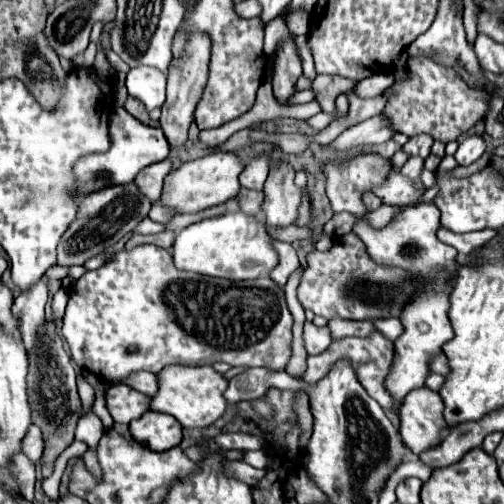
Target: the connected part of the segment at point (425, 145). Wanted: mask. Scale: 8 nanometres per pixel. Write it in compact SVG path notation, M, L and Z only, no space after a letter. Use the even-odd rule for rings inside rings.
M414 135L414 137L410 137L410 141L402 147L402 151L408 155L408 157L422 157L422 159L426 159L428 155L430 155L430 147L432 147L432 139L428 137L428 135Z

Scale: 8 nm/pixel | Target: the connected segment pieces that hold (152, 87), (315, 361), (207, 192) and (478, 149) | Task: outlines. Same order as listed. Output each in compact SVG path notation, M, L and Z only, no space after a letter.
M134 67L126 77L128 95L138 99L146 111L160 109L164 105L166 77L154 67Z
M372 333L370 337L366 339L360 339L360 337L344 337L344 339L336 339L324 353L320 355L314 355L314 357L308 357L306 361L306 371L298 377L302 381L306 381L308 385L314 385L318 383L322 377L326 377L326 373L330 373L330 369L338 363L338 361L350 361L352 369L356 371L356 377L358 381L362 383L362 387L366 389L366 393L376 399L380 403L380 407L390 413L390 417L394 417L394 409L398 407L398 403L388 395L388 389L384 387L386 385L386 377L390 373L390 365L392 365L392 359L394 359L394 345L382 337L382 333Z
M210 153L206 157L184 163L180 169L172 171L164 181L164 193L160 201L168 207L174 207L178 213L198 213L202 209L226 203L236 197L240 191L240 173L244 163L234 153Z
M470 135L470 137L464 137L460 141L460 147L458 147L454 157L456 157L458 165L470 165L484 153L484 149L486 149L484 139L476 137L476 135Z

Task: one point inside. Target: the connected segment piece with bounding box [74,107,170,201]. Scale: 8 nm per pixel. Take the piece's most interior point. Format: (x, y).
(134, 146)

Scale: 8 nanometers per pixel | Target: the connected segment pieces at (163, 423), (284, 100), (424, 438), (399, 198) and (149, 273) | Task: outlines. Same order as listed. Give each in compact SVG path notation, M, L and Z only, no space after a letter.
M146 411L140 419L134 419L130 423L132 437L158 451L166 451L172 447L178 447L182 441L182 427L174 417L166 417L166 413L154 413Z
M286 41L276 51L276 73L274 73L274 97L280 105L288 107L288 99L296 93L296 81L302 75L302 65L296 53L294 41Z
M420 387L408 393L402 401L398 415L400 415L400 435L402 441L410 451L416 455L438 445L440 431L444 429L442 417L442 397L438 391L428 387Z
M392 171L382 185L372 189L372 193L378 195L386 205L412 205L420 201L424 191L416 191L410 179L402 177L398 171Z
M138 245L134 249L122 249L116 251L100 269L86 271L70 289L66 315L62 323L62 337L66 339L72 359L80 369L88 369L94 375L98 375L104 383L122 383L132 373L138 371L152 371L160 373L166 365L214 365L218 361L224 361L228 365L246 365L246 367L268 367L268 369L284 369L290 359L290 341L292 341L292 315L284 301L284 291L280 285L276 285L270 277L266 279L254 279L254 281L228 281L228 279L216 279L216 277L202 277L198 273L186 273L174 265L172 253L158 247L158 245Z

